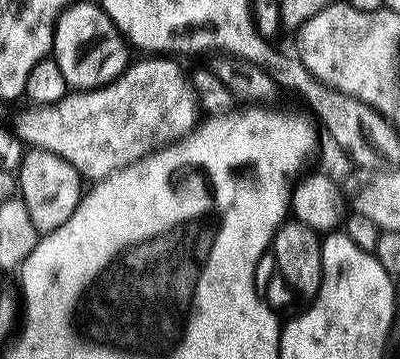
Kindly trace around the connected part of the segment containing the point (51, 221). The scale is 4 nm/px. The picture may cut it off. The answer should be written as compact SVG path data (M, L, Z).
M31 149L24 154L23 162L17 168L17 191L23 200L25 209L29 209L29 218L39 232L46 233L65 225L77 209L85 194L84 180L79 170L69 161L57 157L48 151Z

